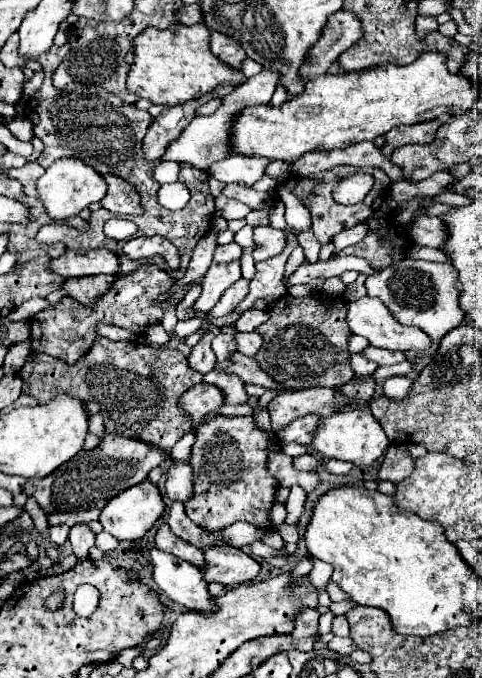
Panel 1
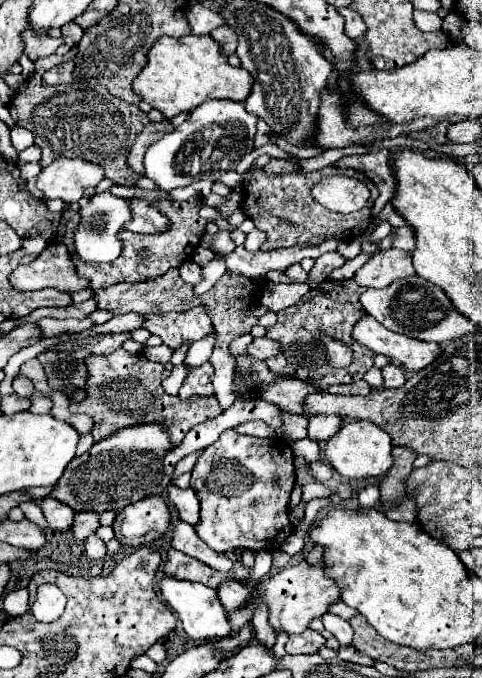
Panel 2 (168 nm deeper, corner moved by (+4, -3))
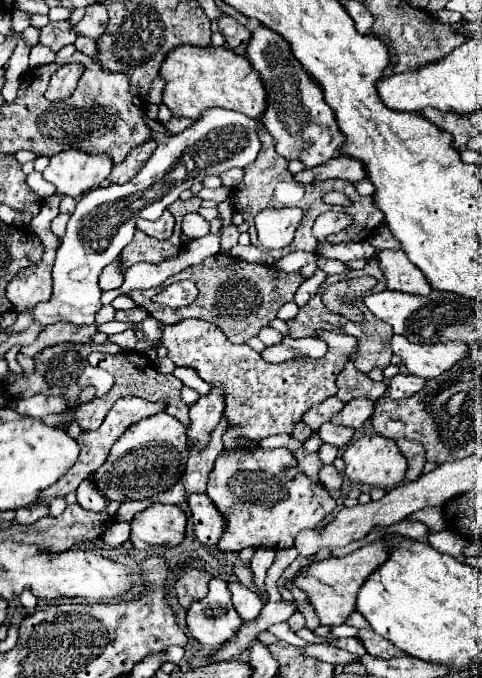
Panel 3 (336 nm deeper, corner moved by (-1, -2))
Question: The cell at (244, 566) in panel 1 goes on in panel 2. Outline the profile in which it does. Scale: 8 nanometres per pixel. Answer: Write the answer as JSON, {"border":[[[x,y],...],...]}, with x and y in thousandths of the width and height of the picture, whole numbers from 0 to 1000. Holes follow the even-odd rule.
{"border":[[[469,854],[452,863],[452,883],[469,901],[485,901],[519,883],[519,866],[490,860],[485,854]]]}

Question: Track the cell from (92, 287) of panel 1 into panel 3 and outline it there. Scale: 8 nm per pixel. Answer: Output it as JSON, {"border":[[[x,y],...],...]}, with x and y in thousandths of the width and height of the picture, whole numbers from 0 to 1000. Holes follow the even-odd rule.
{"border":[[[446,375],[446,378],[425,381],[425,386],[417,386],[417,389],[392,392],[376,404],[355,407],[342,416],[342,422],[371,416],[371,413],[388,413],[388,410],[405,413],[409,425],[413,425],[413,437],[405,440],[405,445],[396,451],[351,454],[351,451],[313,445],[313,437],[322,431],[330,431],[334,425],[280,428],[280,431],[272,431],[272,440],[280,442],[284,451],[305,454],[309,463],[338,478],[367,478],[388,469],[429,472],[429,475],[446,478],[450,484],[459,484],[479,507],[508,507],[512,499],[533,496],[541,484],[558,481],[558,475],[571,469],[575,457],[587,448],[604,445],[616,425],[633,416],[633,410],[620,401],[579,401],[579,395],[571,395],[571,392],[517,389],[508,383],[496,383],[496,381],[483,381],[471,375]]]}

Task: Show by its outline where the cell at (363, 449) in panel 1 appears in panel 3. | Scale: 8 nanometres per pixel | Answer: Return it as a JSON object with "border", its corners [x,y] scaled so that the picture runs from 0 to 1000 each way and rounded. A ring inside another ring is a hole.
{"border":[[[786,640],[753,643],[741,652],[724,655],[712,667],[712,678],[720,684],[716,699],[724,702],[724,708],[745,711],[745,714],[766,714],[766,717],[782,717],[782,720],[795,720],[795,723],[811,723],[840,708],[844,678],[832,673],[820,649],[795,646]]]}

